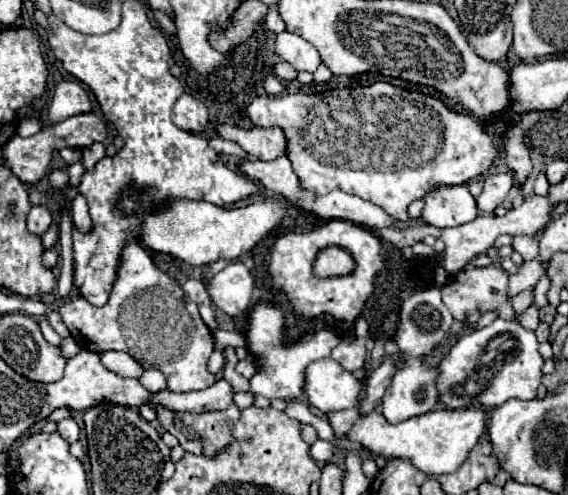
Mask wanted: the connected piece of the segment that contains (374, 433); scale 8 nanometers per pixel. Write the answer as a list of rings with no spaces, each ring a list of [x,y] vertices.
[[[474,407],[468,409],[436,409],[418,417],[412,417],[408,421],[402,421],[398,425],[390,425],[378,409],[358,415],[350,431],[346,433],[346,439],[362,443],[366,449],[370,449],[374,455],[384,455],[388,459],[392,457],[406,457],[412,459],[412,463],[424,471],[426,475],[444,475],[454,473],[472,447],[478,443],[480,435],[486,429],[486,413]]]

